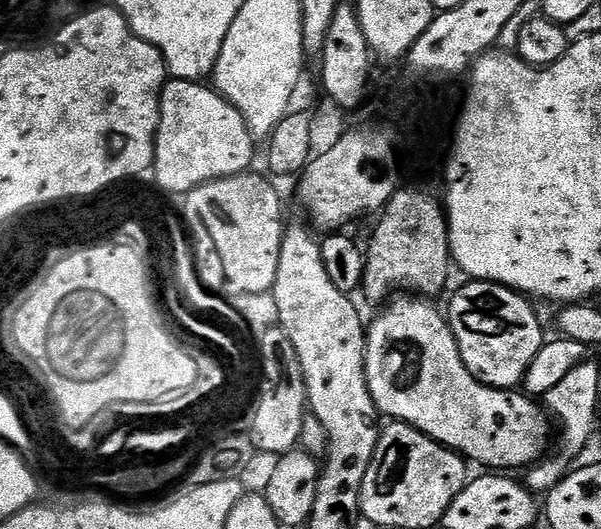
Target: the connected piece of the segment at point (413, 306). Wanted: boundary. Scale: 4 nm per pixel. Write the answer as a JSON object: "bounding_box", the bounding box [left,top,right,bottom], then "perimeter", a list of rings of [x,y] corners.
{"bounding_box":[364,296,549,467],"perimeter":[[[420,296],[393,297],[383,307],[385,310],[367,327],[364,378],[368,381],[368,391],[377,411],[383,417],[385,414],[388,420],[405,422],[407,426],[414,427],[427,438],[432,438],[439,446],[456,451],[469,463],[527,467],[537,457],[535,454],[543,448],[544,441],[548,438],[549,415],[539,405],[536,407],[532,403],[535,401],[523,393],[483,386],[468,371],[466,364],[462,364],[462,356],[458,352],[452,330],[448,327],[447,317],[441,311],[439,314],[432,305],[431,301]]]}

